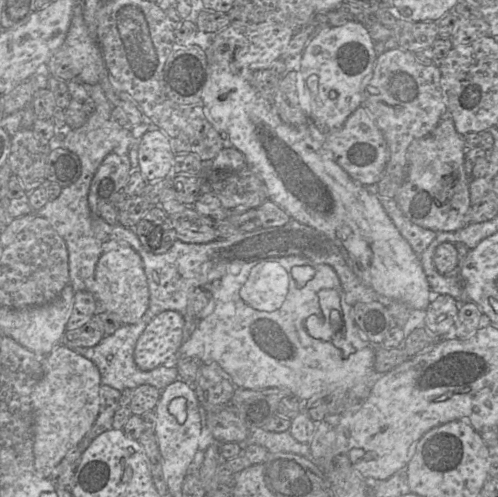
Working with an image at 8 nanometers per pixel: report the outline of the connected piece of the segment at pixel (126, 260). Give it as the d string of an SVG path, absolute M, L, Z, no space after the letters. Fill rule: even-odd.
M112 241L105 246L105 252L96 265L93 295L98 302L98 310L117 314L122 324L136 324L149 307L147 278L139 254L131 247L119 244L126 243Z

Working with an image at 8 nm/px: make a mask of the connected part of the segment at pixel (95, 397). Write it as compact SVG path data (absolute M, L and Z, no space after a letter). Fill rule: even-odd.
M59 344L45 356L42 375L32 392L36 474L51 478L55 466L89 432L99 413L101 385L97 366L64 344Z

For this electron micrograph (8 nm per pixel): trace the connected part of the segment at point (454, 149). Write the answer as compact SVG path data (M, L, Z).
M449 115L444 116L430 134L410 144L406 174L394 197L410 221L436 233L455 231L469 223L470 178L464 171L465 156L463 137L456 131Z

